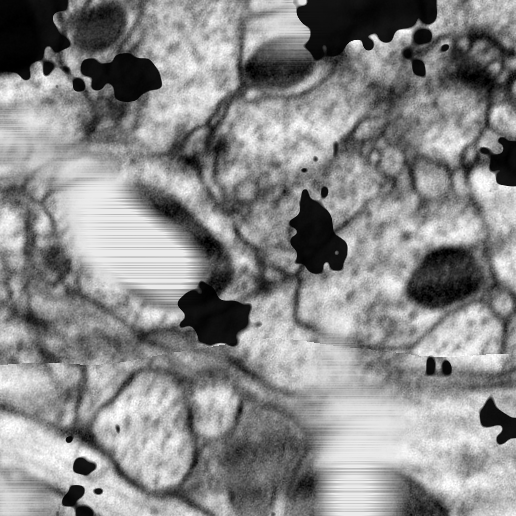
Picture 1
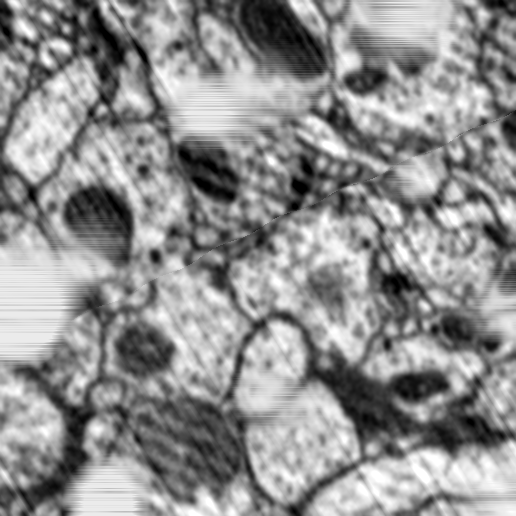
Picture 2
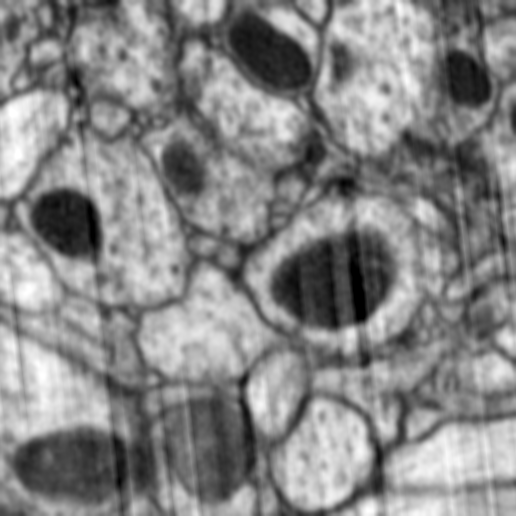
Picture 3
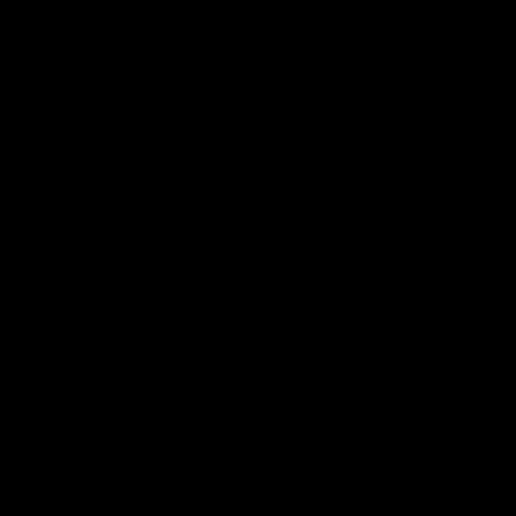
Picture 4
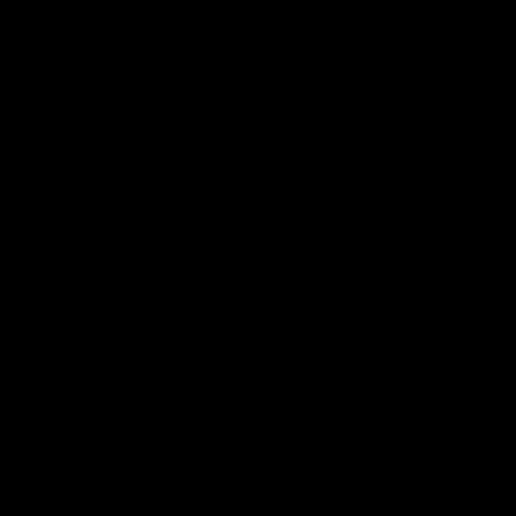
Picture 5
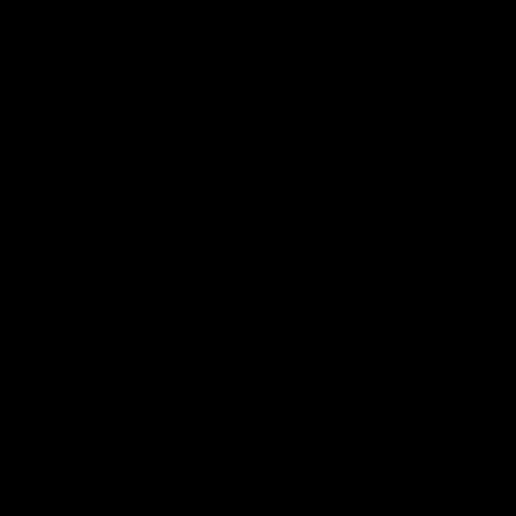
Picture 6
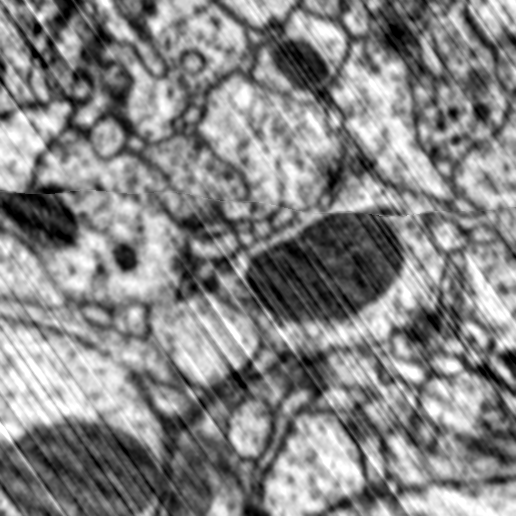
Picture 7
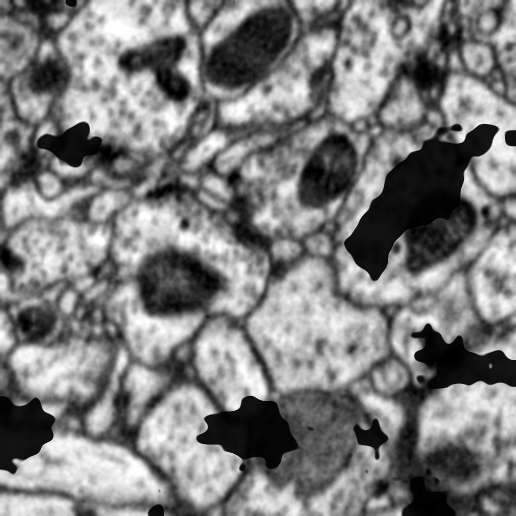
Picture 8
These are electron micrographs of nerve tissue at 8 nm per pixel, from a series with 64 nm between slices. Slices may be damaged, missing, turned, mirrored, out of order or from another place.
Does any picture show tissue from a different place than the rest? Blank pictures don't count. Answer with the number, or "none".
none

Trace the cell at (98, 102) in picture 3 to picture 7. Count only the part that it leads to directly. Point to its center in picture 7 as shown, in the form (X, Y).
(107, 137)

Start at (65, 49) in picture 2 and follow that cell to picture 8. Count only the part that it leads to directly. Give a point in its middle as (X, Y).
(478, 59)

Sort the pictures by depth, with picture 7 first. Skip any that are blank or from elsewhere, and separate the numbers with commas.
7, 1, 3, 8, 2

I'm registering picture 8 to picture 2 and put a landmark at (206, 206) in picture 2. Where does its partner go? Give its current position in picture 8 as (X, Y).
(328, 214)

